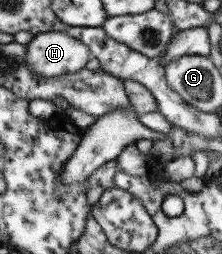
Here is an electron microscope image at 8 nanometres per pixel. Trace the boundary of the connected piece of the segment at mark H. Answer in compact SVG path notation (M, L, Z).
M66 32L36 34L27 45L28 67L44 79L81 71L91 57L88 46Z

